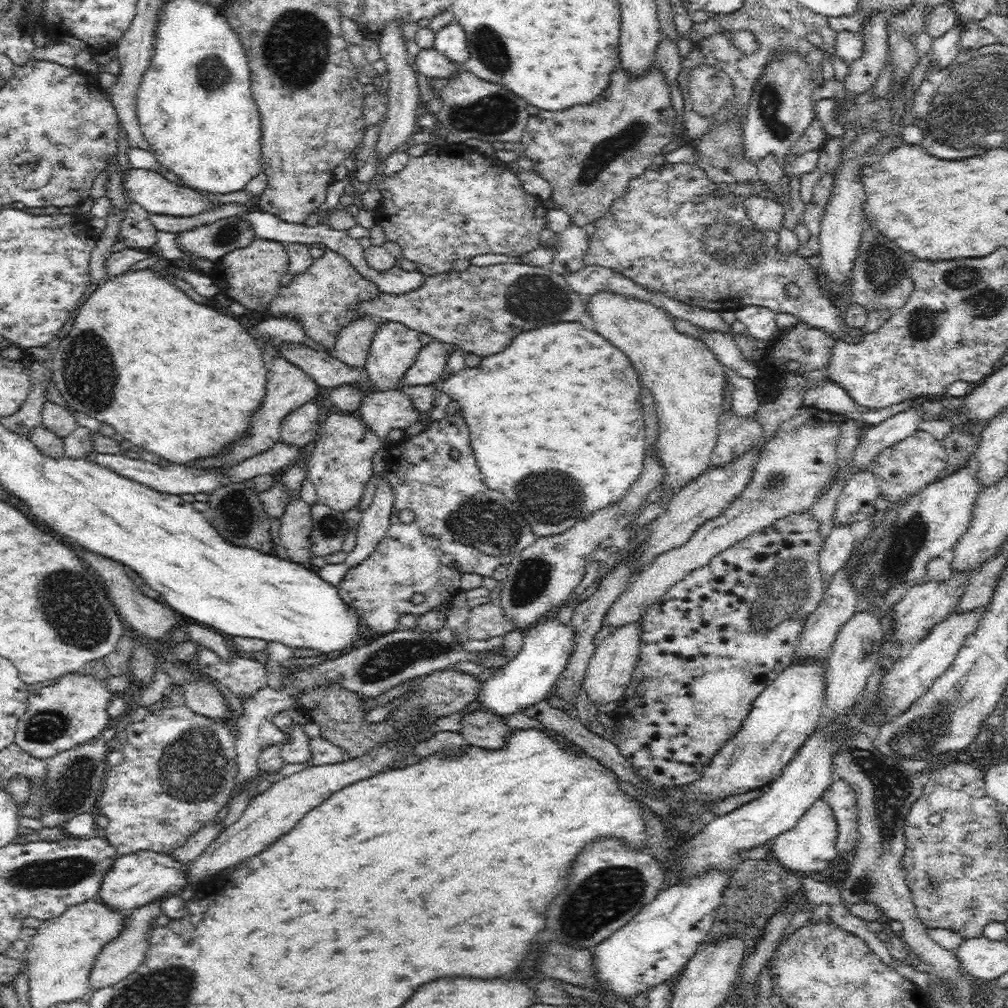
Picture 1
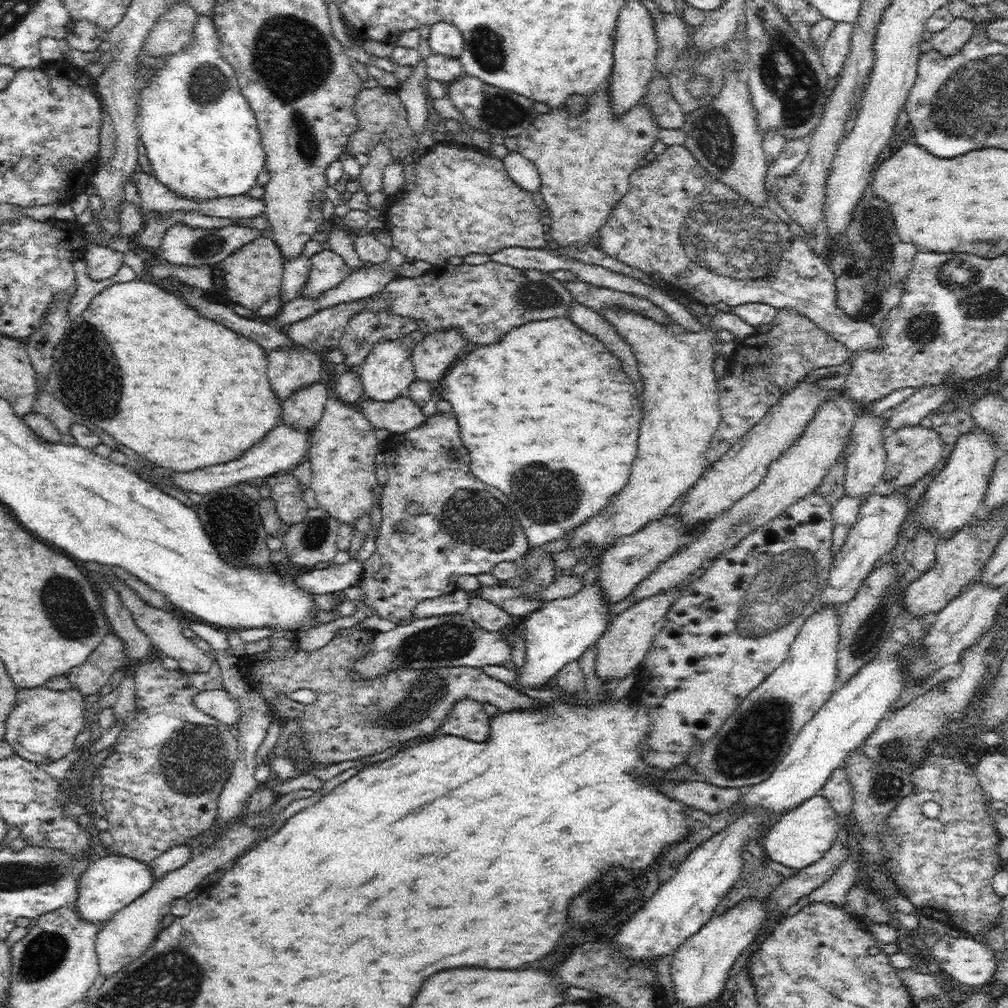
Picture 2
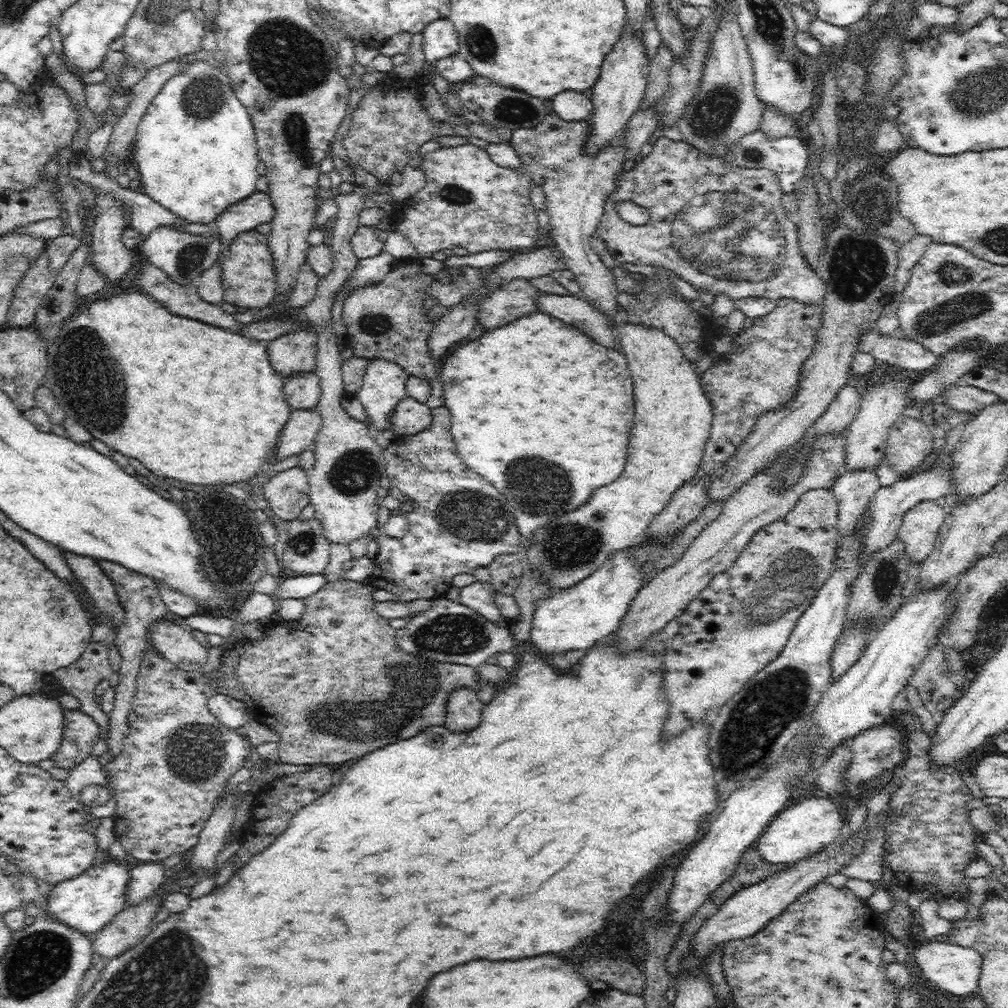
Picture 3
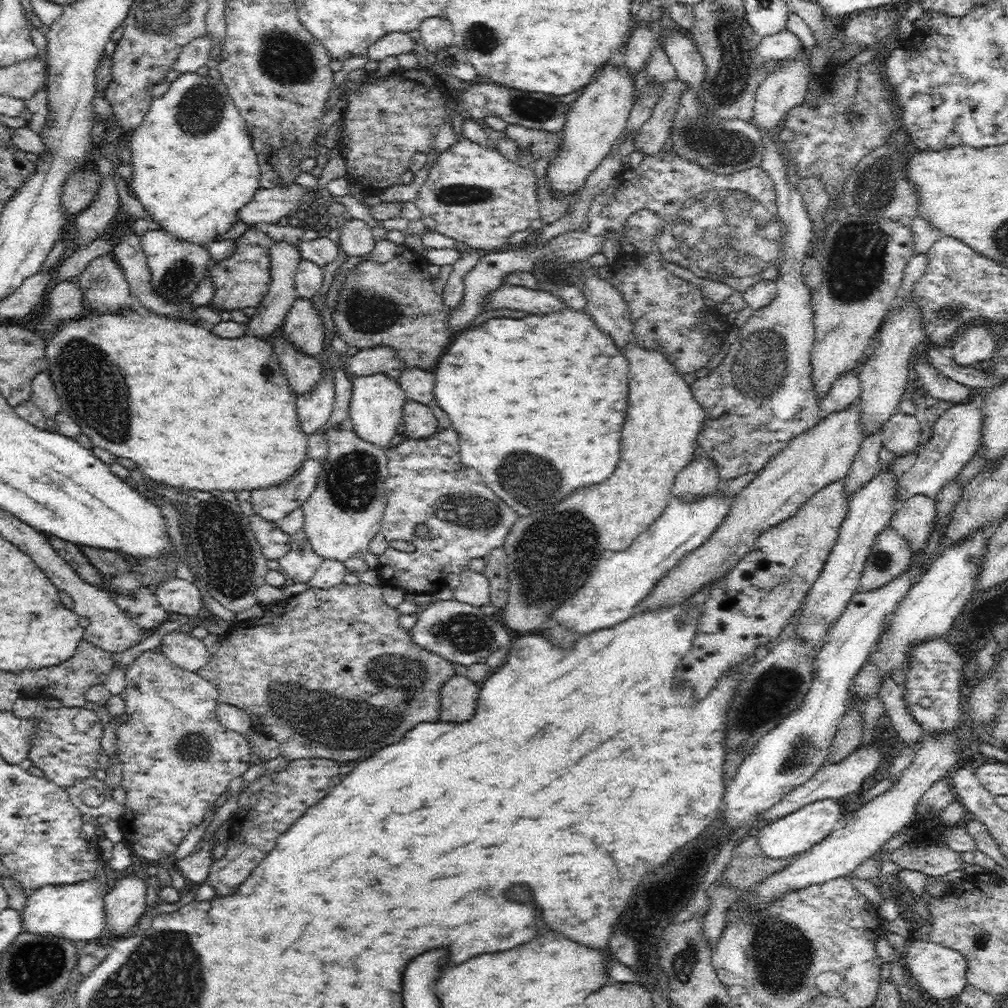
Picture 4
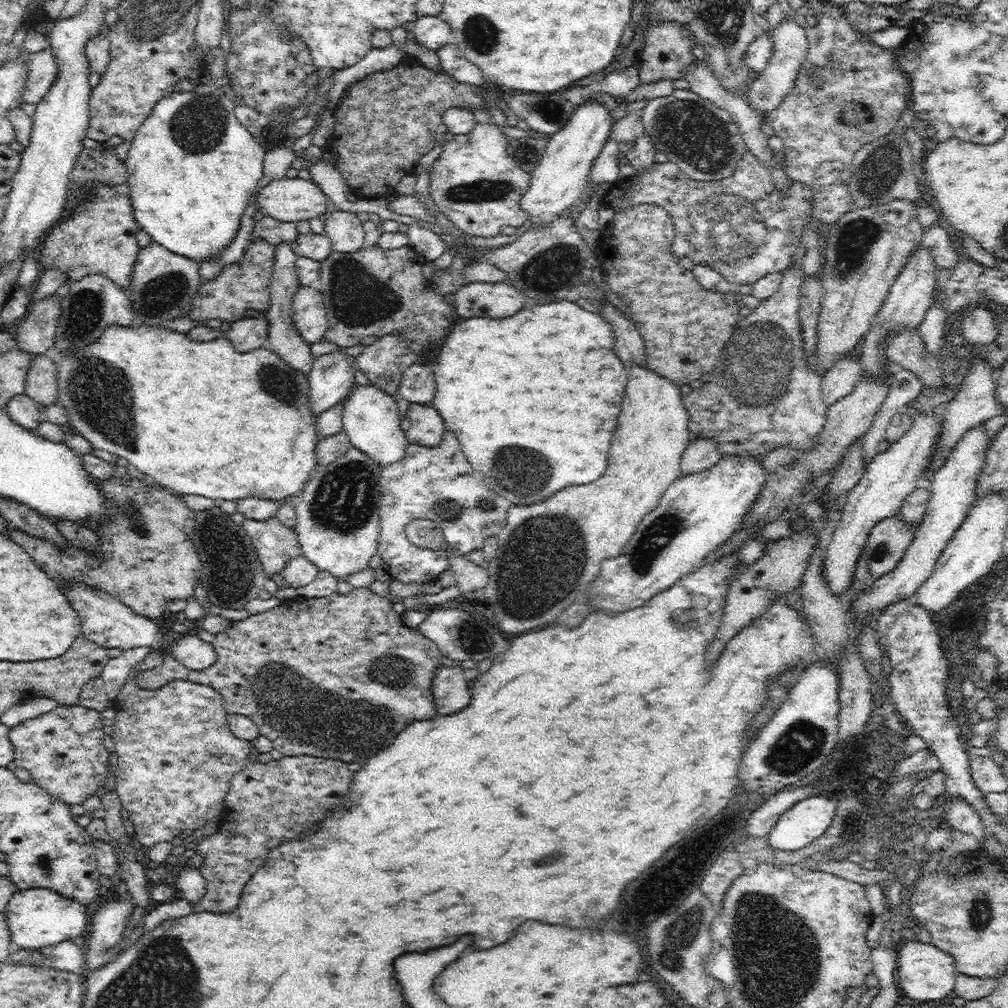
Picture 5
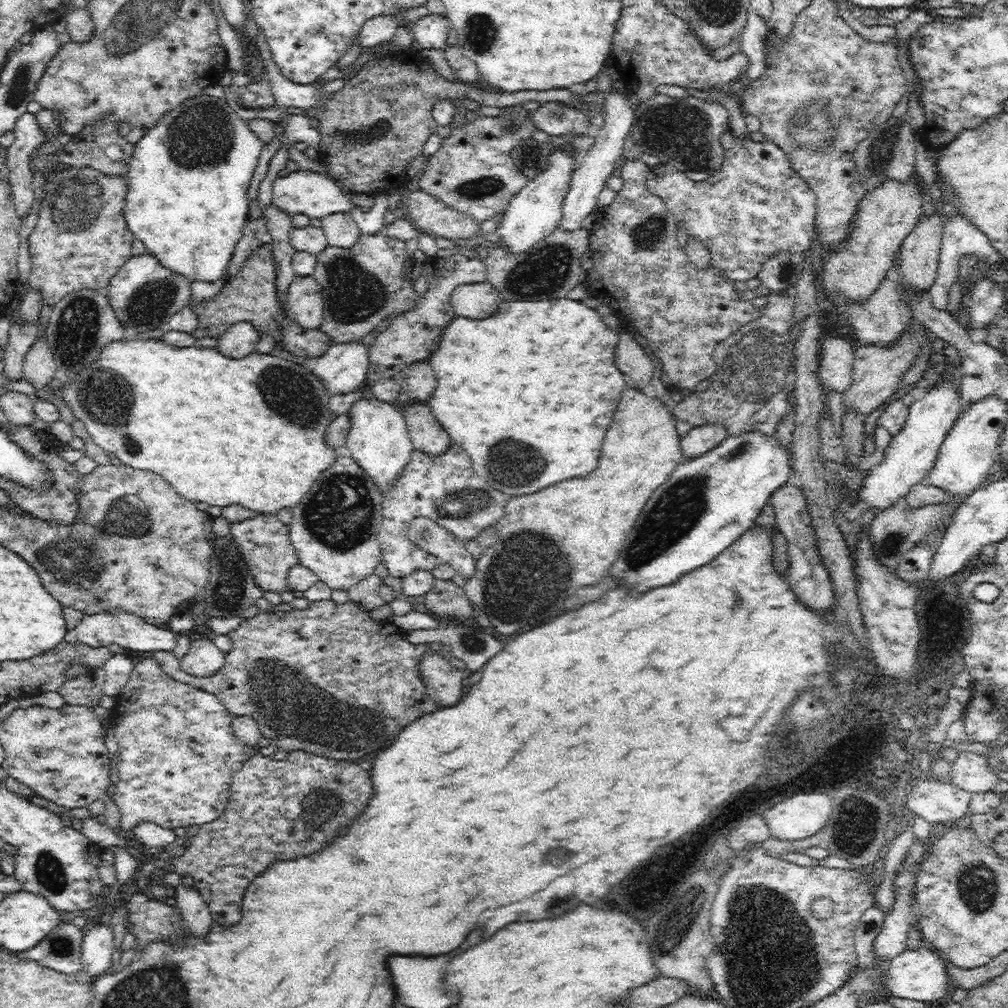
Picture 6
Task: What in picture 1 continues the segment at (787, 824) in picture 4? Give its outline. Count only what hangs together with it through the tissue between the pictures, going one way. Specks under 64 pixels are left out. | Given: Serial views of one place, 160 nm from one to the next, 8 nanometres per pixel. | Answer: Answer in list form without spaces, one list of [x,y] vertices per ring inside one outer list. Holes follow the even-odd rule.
[[[823,798],[814,804],[800,817],[792,830],[786,830],[774,838],[770,852],[791,872],[815,876],[818,872],[824,875],[828,862],[837,858],[836,849],[837,822],[832,807]]]

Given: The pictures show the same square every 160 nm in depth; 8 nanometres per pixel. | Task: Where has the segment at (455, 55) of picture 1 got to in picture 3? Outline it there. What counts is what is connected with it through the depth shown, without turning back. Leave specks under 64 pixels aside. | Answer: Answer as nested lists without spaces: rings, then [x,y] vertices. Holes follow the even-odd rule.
[[[443,18],[430,22],[422,30],[425,59],[434,64],[438,59],[458,53],[459,36],[454,23]]]

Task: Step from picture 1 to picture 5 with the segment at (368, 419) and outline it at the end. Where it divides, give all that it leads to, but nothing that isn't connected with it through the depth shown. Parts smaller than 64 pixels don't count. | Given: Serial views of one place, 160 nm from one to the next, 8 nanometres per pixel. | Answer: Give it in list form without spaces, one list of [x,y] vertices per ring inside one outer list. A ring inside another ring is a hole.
[[[410,403],[407,408],[407,417],[412,426],[405,432],[409,443],[418,443],[422,446],[438,446],[447,430],[440,413],[432,404]]]

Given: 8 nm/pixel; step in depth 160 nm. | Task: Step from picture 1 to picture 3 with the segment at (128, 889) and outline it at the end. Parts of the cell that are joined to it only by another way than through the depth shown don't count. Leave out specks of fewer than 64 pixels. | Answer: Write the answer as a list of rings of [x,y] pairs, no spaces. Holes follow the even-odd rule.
[[[108,861],[92,865],[86,872],[56,883],[53,887],[44,914],[62,921],[64,925],[72,927],[84,934],[102,930],[126,906],[126,886],[130,882],[130,873],[126,864],[120,861]]]

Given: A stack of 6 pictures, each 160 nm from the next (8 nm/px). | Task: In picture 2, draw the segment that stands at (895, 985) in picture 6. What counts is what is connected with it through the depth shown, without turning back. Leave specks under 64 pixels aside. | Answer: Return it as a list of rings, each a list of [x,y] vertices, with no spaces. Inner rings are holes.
[[[940,936],[940,940],[931,945],[931,950],[940,970],[951,974],[958,982],[966,986],[990,986],[996,957],[975,936]]]

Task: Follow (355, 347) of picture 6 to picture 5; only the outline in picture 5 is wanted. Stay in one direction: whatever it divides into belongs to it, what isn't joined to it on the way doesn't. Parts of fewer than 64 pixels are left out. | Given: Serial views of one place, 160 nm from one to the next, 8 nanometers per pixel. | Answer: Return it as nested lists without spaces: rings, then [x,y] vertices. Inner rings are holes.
[[[330,352],[315,357],[307,379],[309,380],[309,399],[316,417],[324,410],[343,402],[356,386],[354,383],[355,357]]]

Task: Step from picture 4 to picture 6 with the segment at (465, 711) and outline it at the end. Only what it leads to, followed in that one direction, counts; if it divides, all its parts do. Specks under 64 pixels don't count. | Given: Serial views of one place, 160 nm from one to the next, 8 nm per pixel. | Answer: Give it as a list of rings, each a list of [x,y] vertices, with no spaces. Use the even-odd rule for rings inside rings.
[[[431,650],[421,659],[420,678],[439,708],[454,706],[465,694],[462,670],[452,667],[448,660]]]

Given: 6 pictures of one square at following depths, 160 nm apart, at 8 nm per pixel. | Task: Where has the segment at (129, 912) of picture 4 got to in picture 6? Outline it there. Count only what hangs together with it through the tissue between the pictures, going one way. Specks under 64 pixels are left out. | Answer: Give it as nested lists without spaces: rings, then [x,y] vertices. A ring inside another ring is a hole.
[[[100,923],[85,932],[78,952],[81,955],[82,971],[93,976],[93,980],[106,973],[111,967],[112,953],[116,949],[113,936],[109,923]]]

